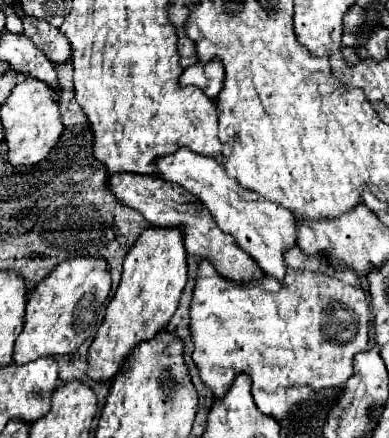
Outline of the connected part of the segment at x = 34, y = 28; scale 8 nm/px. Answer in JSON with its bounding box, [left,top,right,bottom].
[21,16,71,62]

